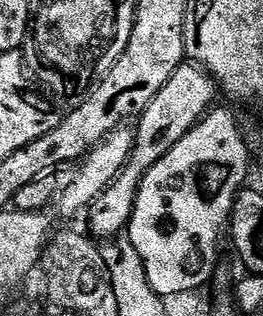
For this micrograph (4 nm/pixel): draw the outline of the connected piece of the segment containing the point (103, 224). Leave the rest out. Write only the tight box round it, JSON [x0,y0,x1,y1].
[90,63,217,238]

